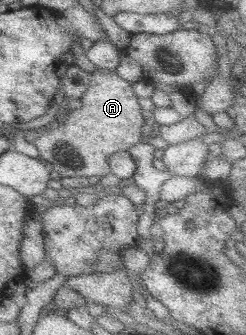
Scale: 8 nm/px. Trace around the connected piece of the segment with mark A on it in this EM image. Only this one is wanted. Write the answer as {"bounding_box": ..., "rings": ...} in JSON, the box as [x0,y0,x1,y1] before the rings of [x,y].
{"bounding_box":[31,68,144,180],"rings":[[[97,68],[89,75],[88,88],[79,97],[80,108],[67,112],[58,124],[39,129],[38,135],[31,142],[38,151],[37,157],[46,163],[49,168],[57,171],[63,178],[79,178],[84,180],[90,176],[103,176],[110,171],[108,159],[112,154],[127,151],[127,149],[143,138],[140,127],[144,123],[138,98],[134,96],[132,85],[118,77],[108,69]]]}

